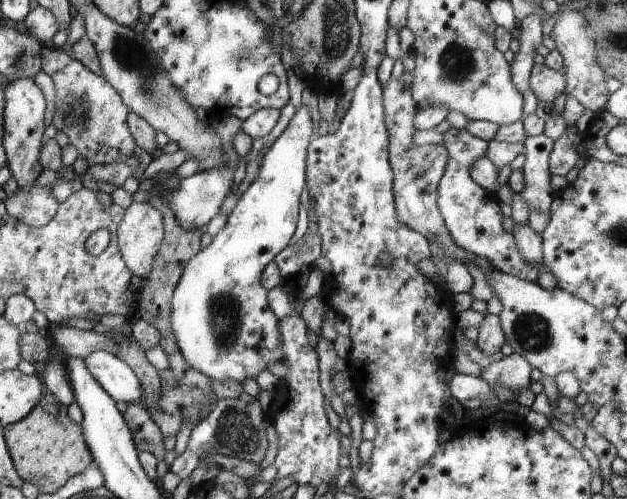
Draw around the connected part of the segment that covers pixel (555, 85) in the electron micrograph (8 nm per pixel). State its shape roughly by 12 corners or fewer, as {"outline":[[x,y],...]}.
{"outline":[[535,63],[529,86],[539,101],[566,93],[563,71]]}

